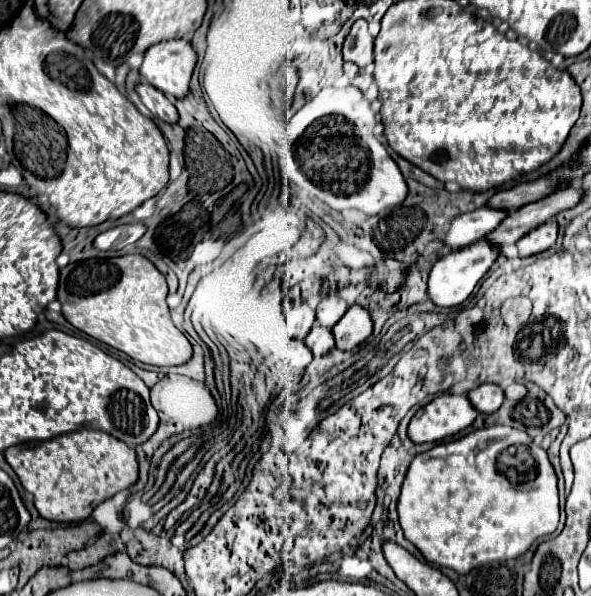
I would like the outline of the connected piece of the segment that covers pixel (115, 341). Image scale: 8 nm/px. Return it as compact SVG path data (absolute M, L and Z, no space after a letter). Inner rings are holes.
M143 255L69 263L61 269L57 291L65 319L89 337L149 365L183 365L193 349L183 331L171 323L165 297L165 275Z

